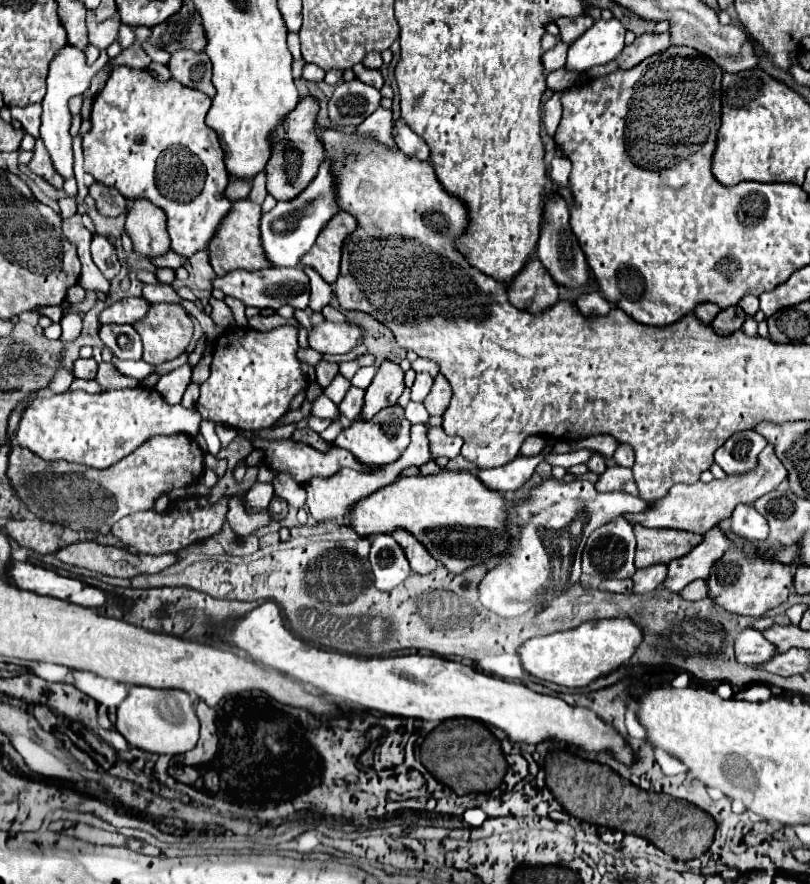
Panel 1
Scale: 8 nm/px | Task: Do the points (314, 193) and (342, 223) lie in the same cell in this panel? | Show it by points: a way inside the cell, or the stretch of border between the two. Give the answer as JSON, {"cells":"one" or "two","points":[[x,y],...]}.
{"cells":"two","points":[[301,259],[317,241],[318,235],[320,235],[322,229],[325,229],[326,223],[331,221],[336,216],[336,213],[339,213],[341,210]]}

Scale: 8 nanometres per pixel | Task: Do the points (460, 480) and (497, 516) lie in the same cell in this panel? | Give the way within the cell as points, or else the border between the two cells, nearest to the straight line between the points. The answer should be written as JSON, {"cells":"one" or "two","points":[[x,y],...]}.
{"cells":"one","points":[[497,514]]}

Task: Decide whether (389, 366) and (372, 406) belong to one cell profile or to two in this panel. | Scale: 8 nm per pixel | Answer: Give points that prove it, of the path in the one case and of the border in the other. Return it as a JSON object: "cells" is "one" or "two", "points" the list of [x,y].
{"cells":"one","points":[[387,386]]}

